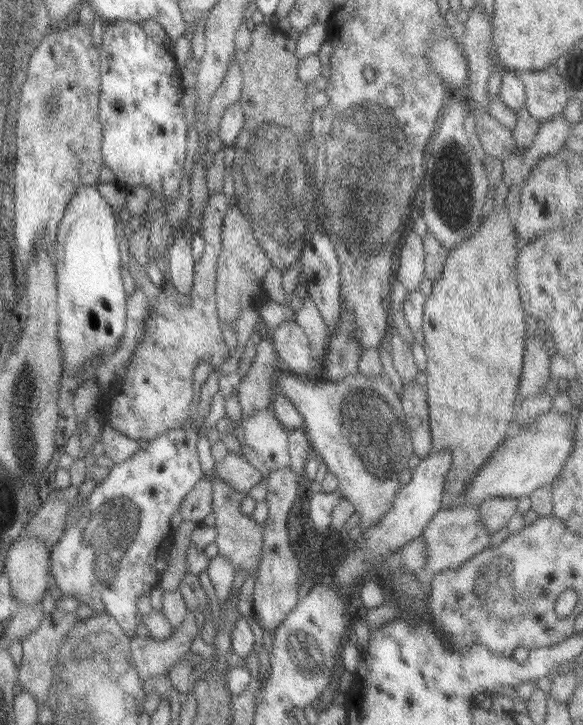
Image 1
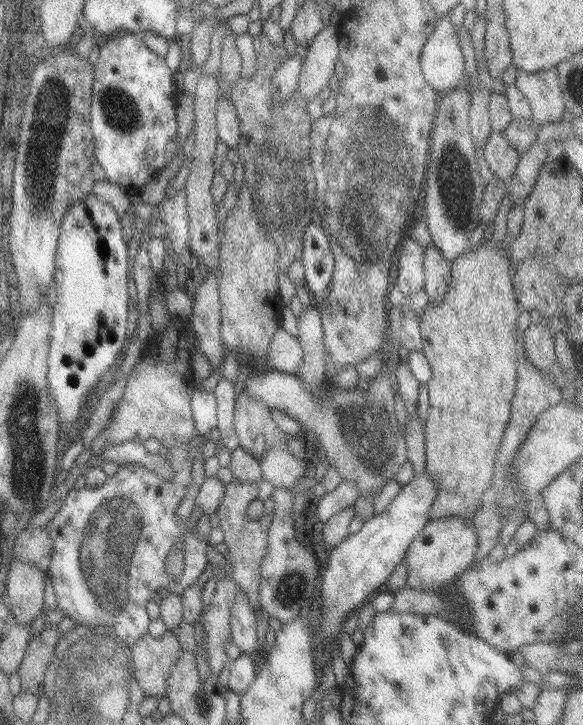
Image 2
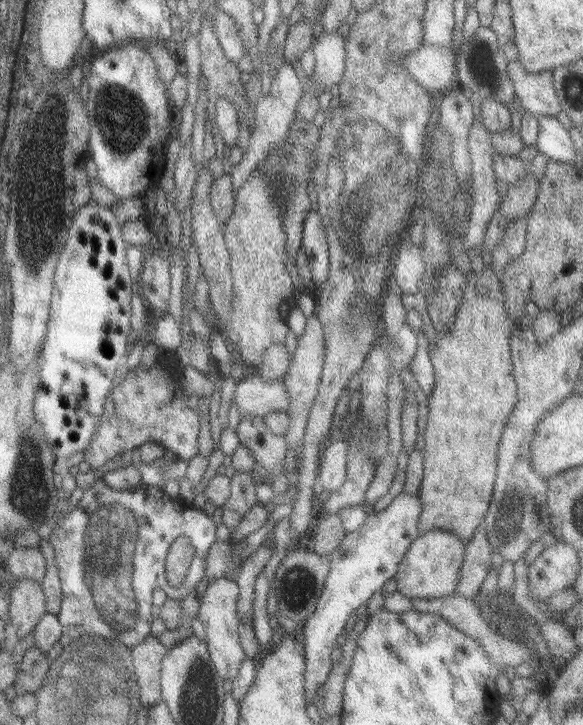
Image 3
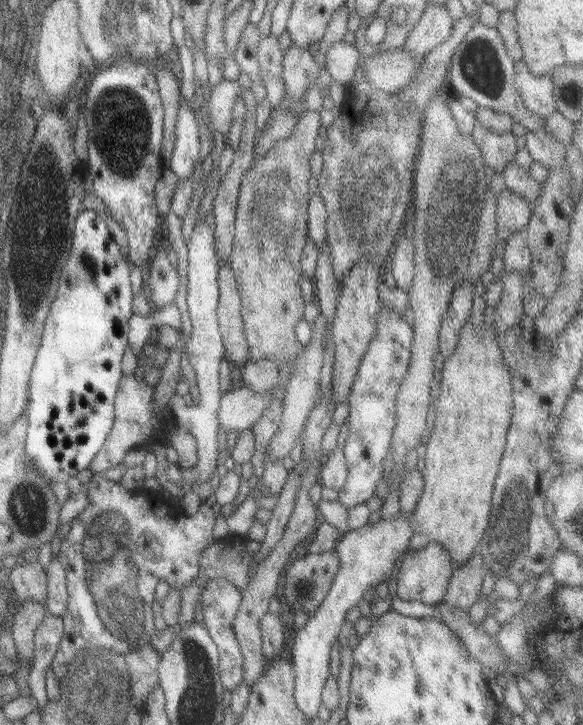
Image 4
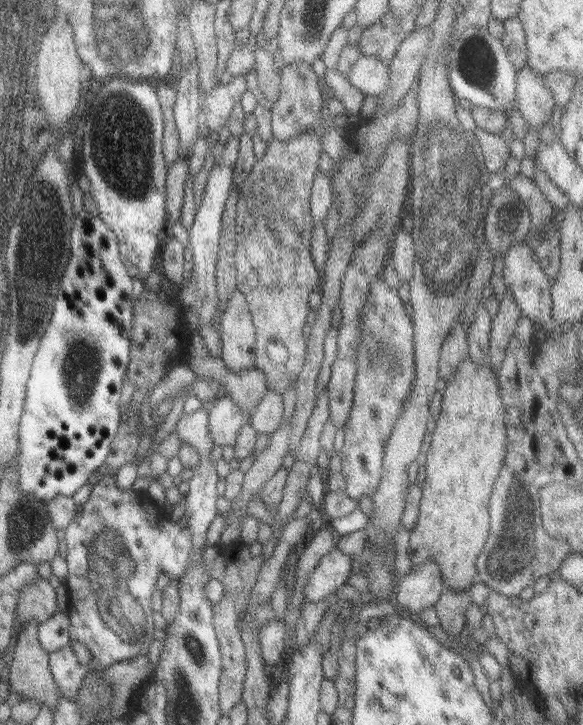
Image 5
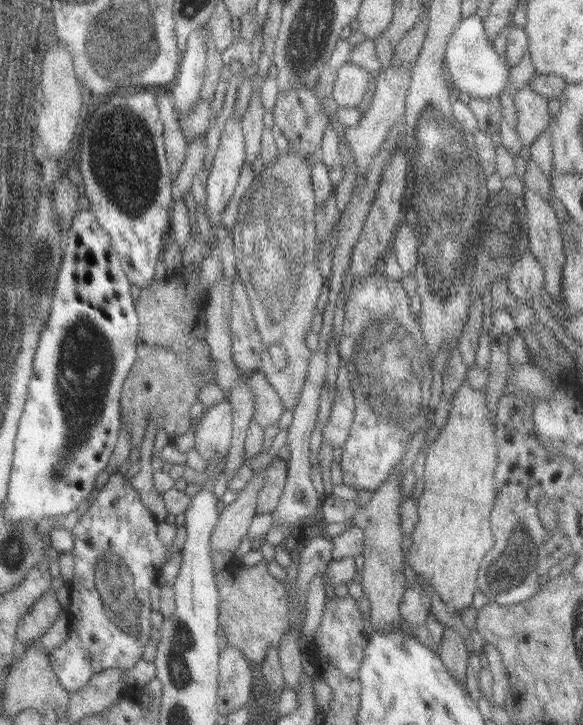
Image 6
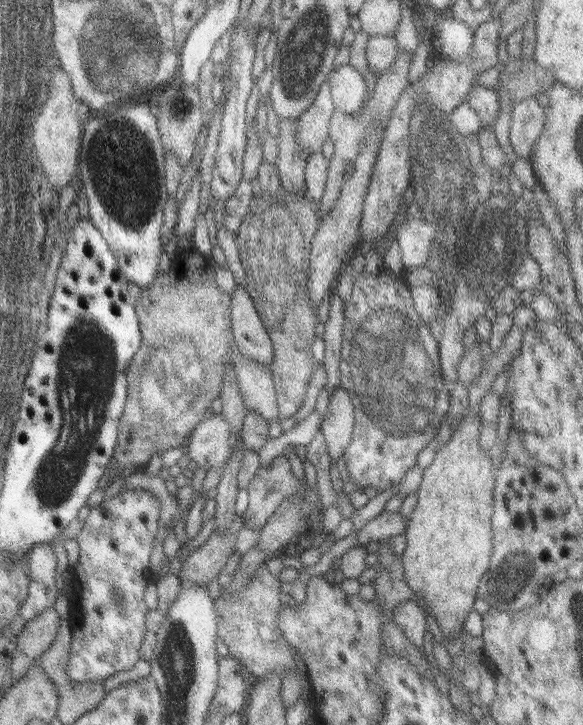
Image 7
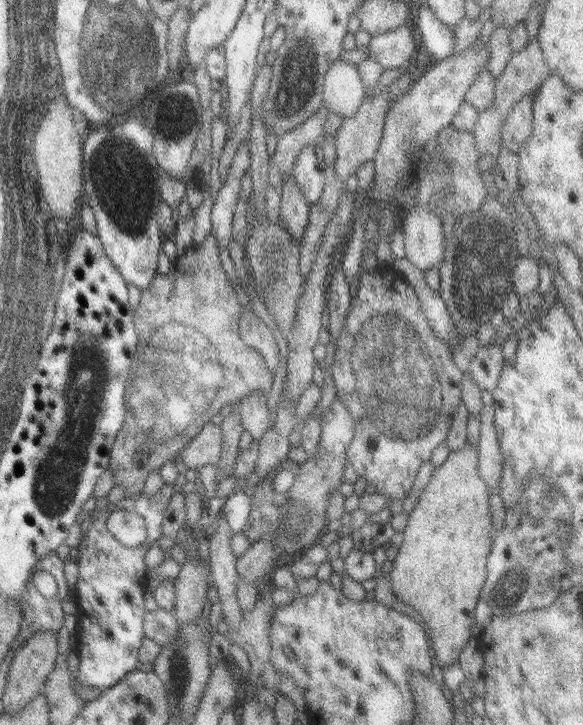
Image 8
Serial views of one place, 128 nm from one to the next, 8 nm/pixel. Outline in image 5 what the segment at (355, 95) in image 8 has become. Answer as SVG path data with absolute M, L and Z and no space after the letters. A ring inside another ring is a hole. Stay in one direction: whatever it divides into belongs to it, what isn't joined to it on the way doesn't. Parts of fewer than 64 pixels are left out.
M359 52L346 78L363 95L377 97L389 82L389 64L389 61L380 61Z

